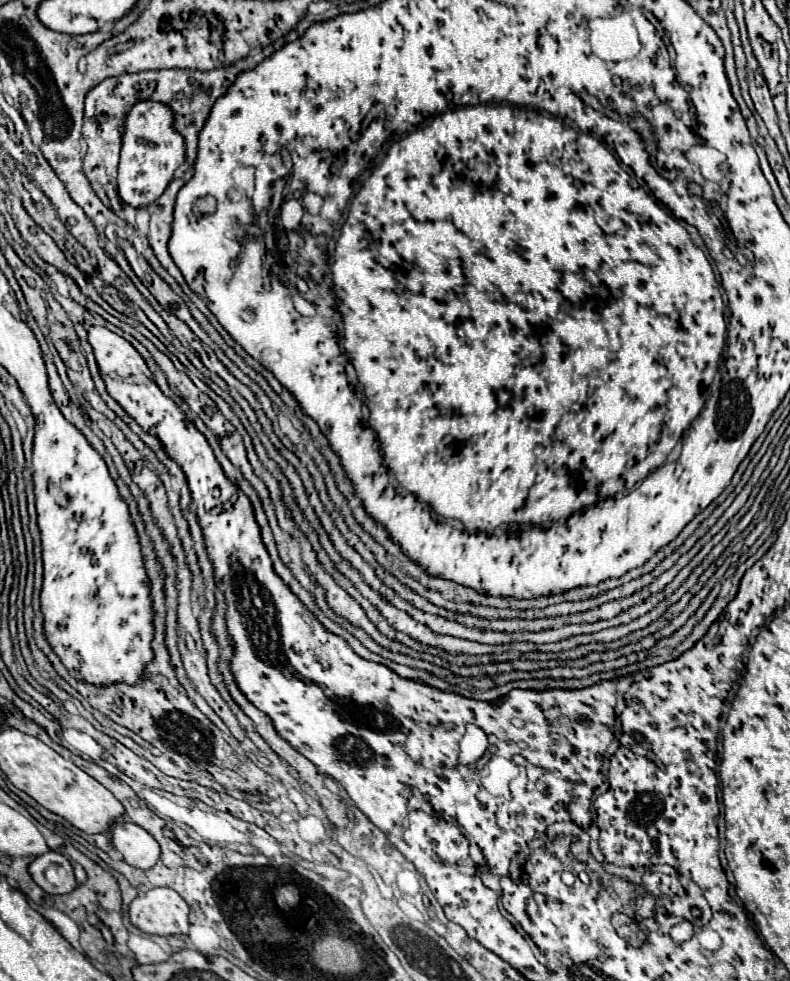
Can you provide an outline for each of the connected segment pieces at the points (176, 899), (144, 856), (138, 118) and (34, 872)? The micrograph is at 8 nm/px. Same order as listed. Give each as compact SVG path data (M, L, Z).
M155 887L139 893L129 905L131 923L145 933L187 935L189 905L169 887Z
M115 823L113 825L113 841L115 847L121 851L123 859L139 869L151 869L159 857L161 849L159 843L149 835L143 827L135 823Z
M141 101L127 115L117 183L119 183L119 197L129 207L135 207L135 209L147 207L157 197L161 197L171 177L175 175L179 165L185 161L183 137L179 137L175 129L171 129L171 121L173 121L171 109L155 101Z
M49 849L47 853L35 857L29 865L29 875L43 891L51 895L71 893L77 887L73 867L69 859L59 851Z

